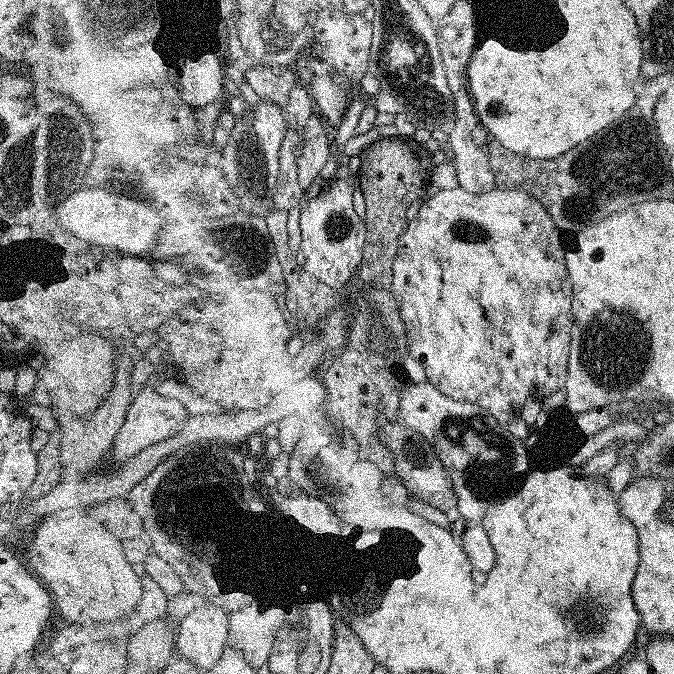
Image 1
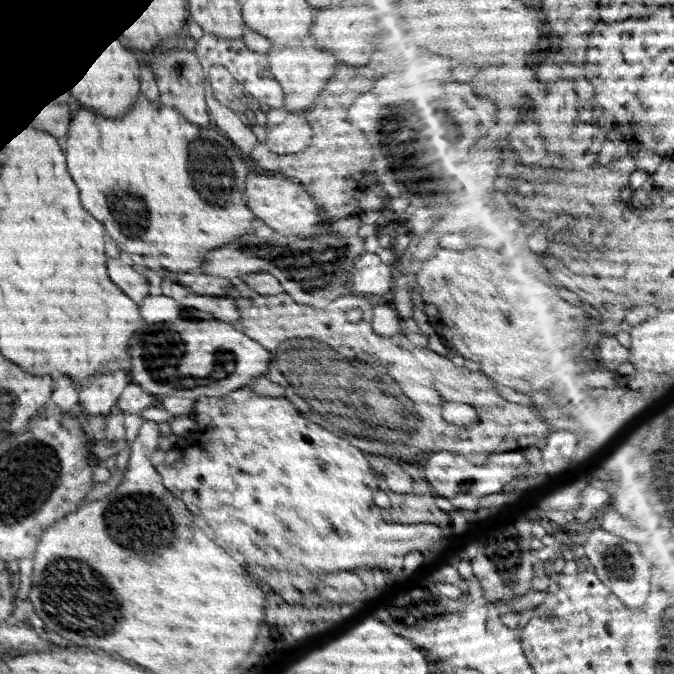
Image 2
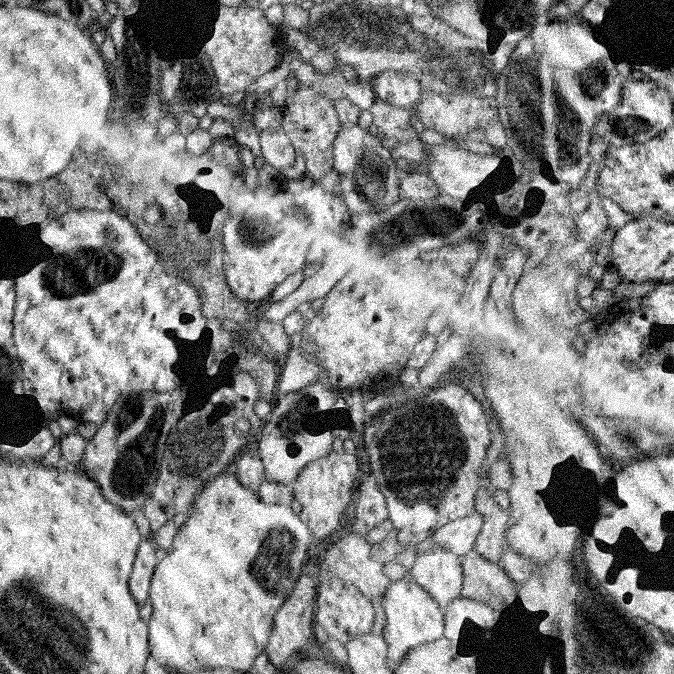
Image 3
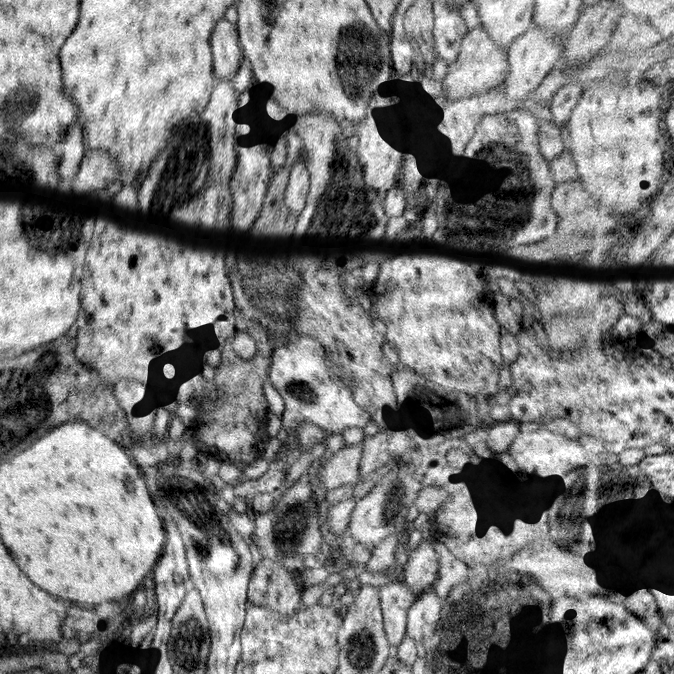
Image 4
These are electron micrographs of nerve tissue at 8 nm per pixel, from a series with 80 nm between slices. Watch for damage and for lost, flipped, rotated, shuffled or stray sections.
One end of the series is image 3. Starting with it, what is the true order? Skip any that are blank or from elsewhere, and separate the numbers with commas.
3, 1, 4, 2

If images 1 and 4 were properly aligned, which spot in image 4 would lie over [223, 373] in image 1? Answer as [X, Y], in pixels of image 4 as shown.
[448, 291]

